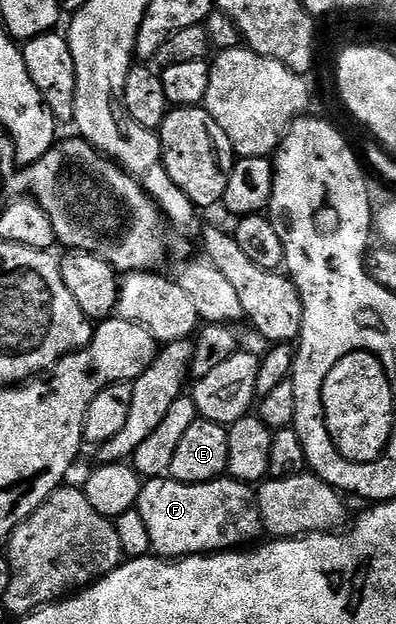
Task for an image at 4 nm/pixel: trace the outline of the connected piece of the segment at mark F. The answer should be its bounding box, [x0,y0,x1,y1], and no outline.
[138,478,264,558]

